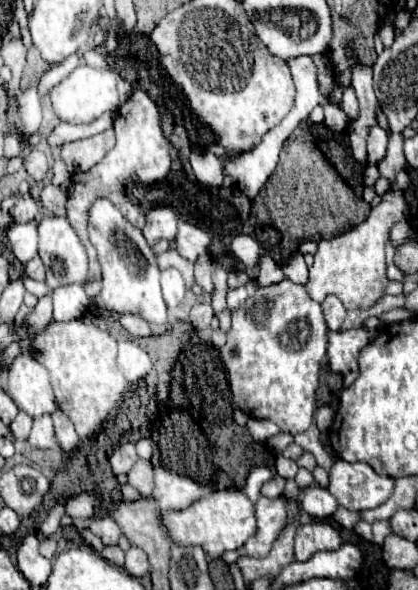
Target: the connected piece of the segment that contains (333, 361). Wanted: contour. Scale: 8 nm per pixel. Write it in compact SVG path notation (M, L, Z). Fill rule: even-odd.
M347 329L327 331L327 363L335 373L349 373L357 369L357 353L373 339L369 329Z

